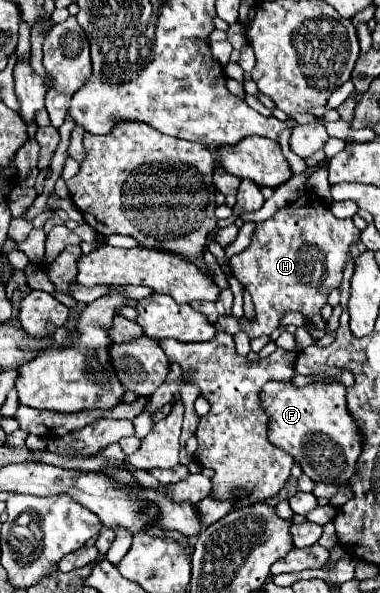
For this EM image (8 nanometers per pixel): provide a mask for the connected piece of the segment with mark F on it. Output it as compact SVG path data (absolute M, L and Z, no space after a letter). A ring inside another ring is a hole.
M267 382L261 390L261 408L269 416L269 440L293 454L295 462L313 482L345 484L361 454L361 434L347 412L341 382L309 382L303 388L287 382Z

